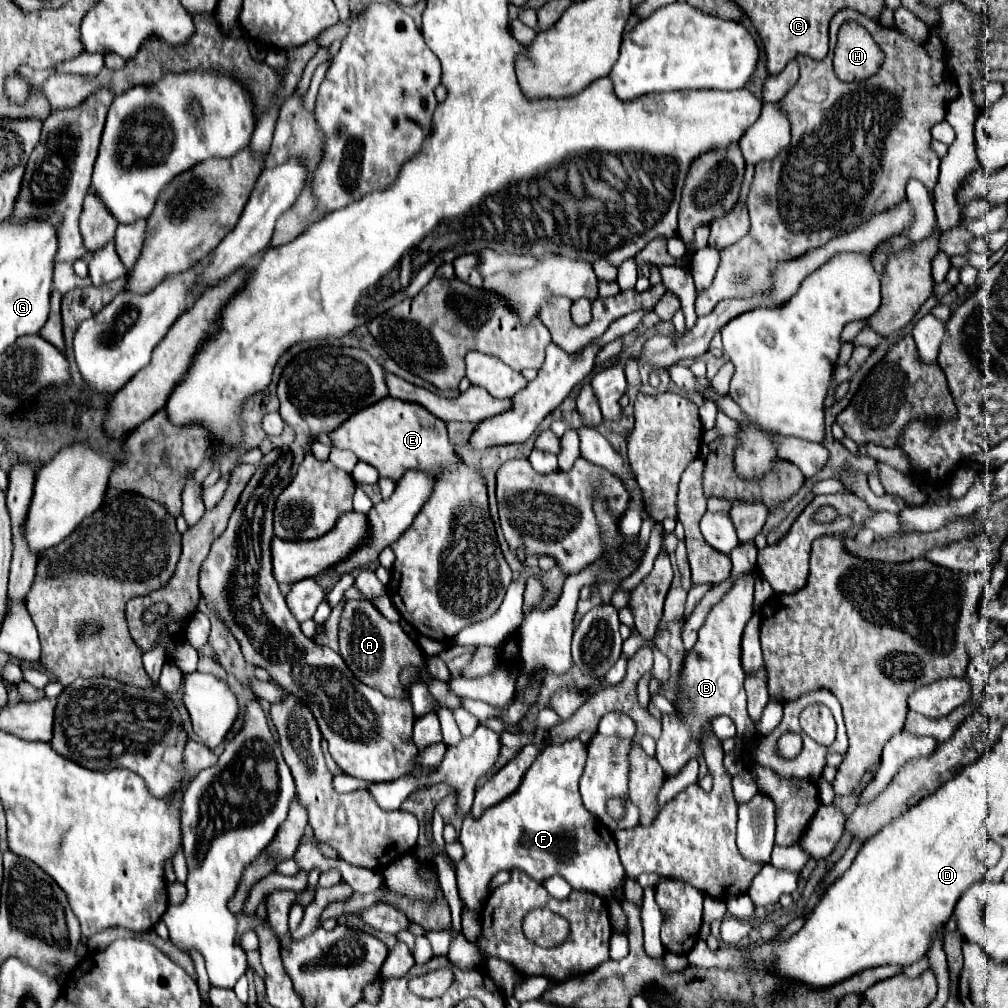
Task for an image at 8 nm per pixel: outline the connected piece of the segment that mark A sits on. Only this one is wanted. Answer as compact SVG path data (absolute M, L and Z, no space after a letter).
M368 600L346 602L340 620L340 656L362 684L376 688L388 698L410 698L410 686L402 686L400 672L404 666L426 666L426 656L420 646L400 628L398 622L386 620Z

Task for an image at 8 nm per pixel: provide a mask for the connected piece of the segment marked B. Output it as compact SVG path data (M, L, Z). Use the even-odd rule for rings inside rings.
M746 572L738 576L734 586L714 604L698 630L698 642L692 652L686 654L684 672L682 672L682 696L676 716L662 716L662 734L656 742L656 760L668 776L680 772L690 758L700 752L702 726L704 720L726 714L738 728L738 738L744 742L758 736L754 724L748 720L746 712L746 692L744 692L744 672L740 664L740 642L746 622L752 618L752 598L754 598L754 576Z

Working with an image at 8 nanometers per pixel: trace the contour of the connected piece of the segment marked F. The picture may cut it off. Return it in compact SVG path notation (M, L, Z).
M568 740L562 744L550 744L542 750L542 754L536 758L536 762L528 768L520 788L504 802L508 808L502 808L500 804L488 808L480 820L472 820L472 814L468 814L462 822L460 830L460 844L464 846L464 860L458 862L458 890L460 896L466 902L468 910L480 912L484 906L484 900L488 898L488 882L492 876L500 870L520 870L528 874L536 882L544 882L546 878L560 874L574 890L586 890L600 896L612 896L618 902L624 902L624 868L618 858L616 842L612 840L612 834L584 808L578 782L584 772L586 764L586 746L580 740Z

